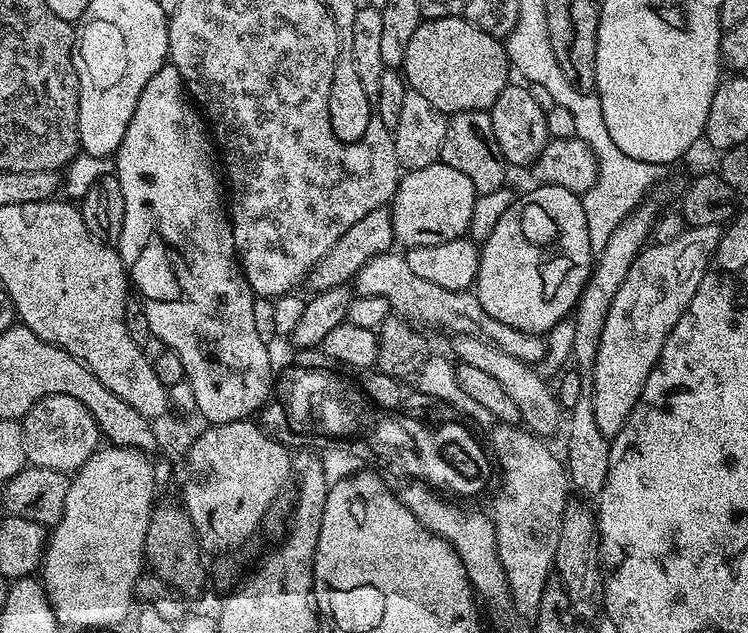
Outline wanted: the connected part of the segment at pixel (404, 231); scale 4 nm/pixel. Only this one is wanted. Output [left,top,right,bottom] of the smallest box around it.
[390,162,478,249]

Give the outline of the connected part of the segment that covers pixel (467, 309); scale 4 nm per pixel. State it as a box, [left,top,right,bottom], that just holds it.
[354,250,494,337]

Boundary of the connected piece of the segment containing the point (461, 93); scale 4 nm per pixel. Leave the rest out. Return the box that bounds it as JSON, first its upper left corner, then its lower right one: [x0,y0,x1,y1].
[402,16,510,114]

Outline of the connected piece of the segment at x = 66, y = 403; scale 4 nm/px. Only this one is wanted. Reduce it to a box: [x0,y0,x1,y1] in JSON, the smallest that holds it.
[22,394,102,474]

